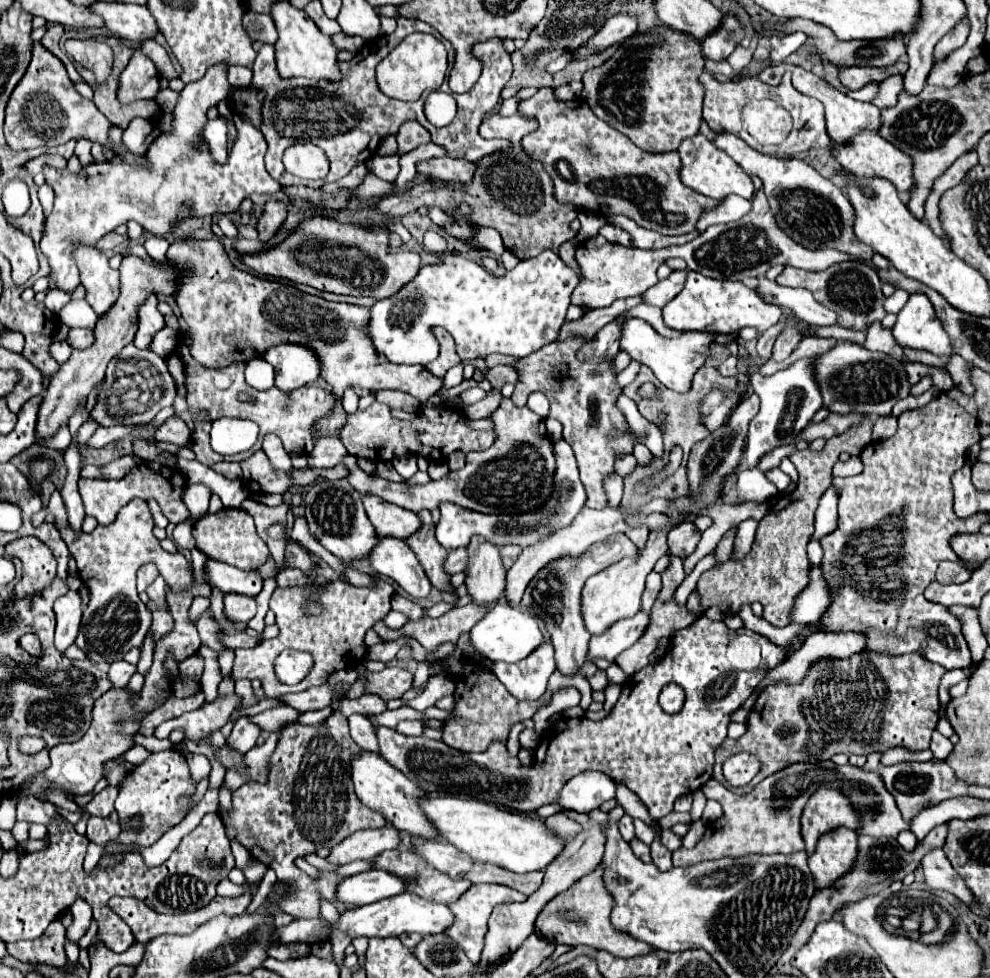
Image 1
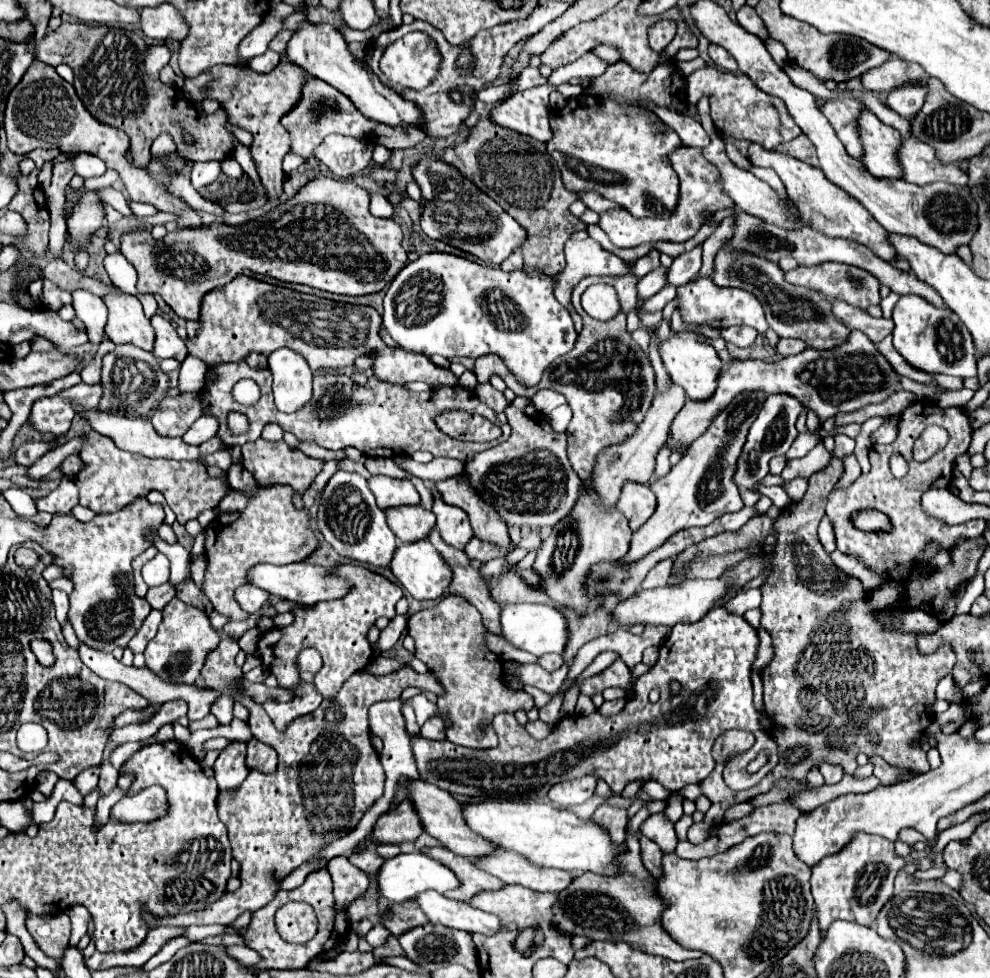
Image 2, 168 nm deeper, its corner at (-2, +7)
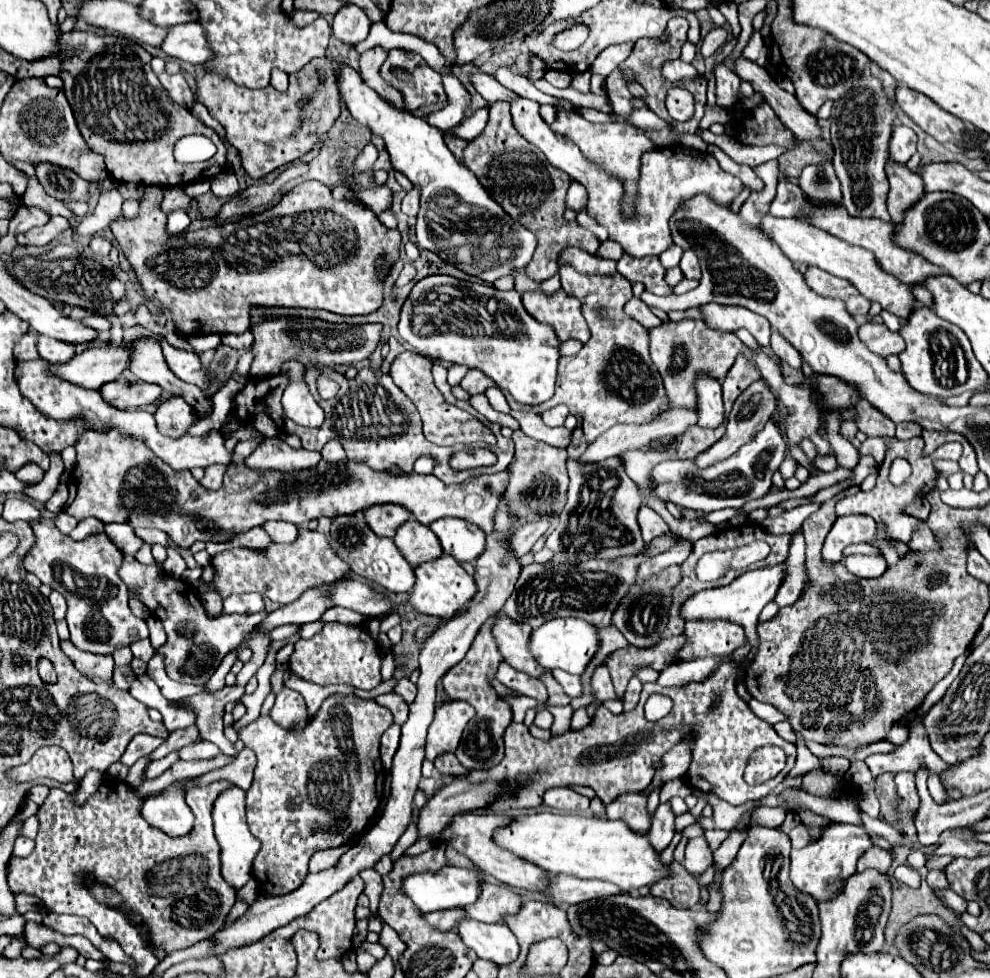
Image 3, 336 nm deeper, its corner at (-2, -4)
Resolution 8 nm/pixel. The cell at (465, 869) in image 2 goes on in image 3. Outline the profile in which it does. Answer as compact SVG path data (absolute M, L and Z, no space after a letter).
M480 883L480 895L476 903L464 907L464 913L476 921L500 923L502 915L516 913L522 907L520 895L508 887Z

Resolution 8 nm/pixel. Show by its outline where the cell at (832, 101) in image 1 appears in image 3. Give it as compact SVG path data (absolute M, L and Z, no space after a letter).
M888 157L888 167L884 169L888 175L888 213L892 217L892 221L900 221L900 215L912 205L916 203L922 193L924 193L924 183L920 179L918 173L910 171L908 165L900 165L900 163L892 163L892 159Z

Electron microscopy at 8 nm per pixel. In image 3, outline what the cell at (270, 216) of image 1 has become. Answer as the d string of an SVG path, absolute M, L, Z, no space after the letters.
M322 57L322 59L312 59L306 67L292 73L290 87L286 91L276 91L272 85L268 85L266 89L244 89L234 85L230 79L222 75L204 75L196 83L196 95L198 101L208 107L210 115L224 127L228 143L232 143L240 151L244 171L252 179L262 179L274 169L294 159L300 159L332 127L332 123L340 115L340 95L334 85L334 75L336 75L336 63L330 61L328 57Z

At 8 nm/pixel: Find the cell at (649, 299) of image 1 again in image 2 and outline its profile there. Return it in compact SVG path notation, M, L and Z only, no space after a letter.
M696 246L690 252L676 256L668 272L668 284L674 284L674 286L688 284L698 274L700 264L702 264L702 246Z

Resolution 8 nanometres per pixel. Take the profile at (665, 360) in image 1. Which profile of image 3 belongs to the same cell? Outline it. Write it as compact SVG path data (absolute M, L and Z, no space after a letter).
M698 373L694 379L696 389L696 411L698 411L698 425L700 427L718 427L724 419L722 407L722 385L718 379L710 377L708 373Z

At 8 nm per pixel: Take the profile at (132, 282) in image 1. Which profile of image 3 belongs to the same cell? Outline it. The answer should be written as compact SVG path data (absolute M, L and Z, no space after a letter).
M304 181L288 191L276 207L236 223L184 231L174 237L166 237L164 225L166 215L160 211L158 189L146 187L146 195L140 201L140 215L136 219L116 221L110 229L132 265L146 297L165 306L175 327L186 335L244 333L250 323L250 305L312 307L342 315L372 313L384 299L384 279L376 283L376 259L378 255L388 259L390 269L398 261L402 243L400 231L384 227L364 203L336 201L332 189L320 181Z

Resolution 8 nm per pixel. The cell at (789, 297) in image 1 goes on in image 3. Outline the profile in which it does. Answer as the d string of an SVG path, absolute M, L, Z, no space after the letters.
M870 321L860 325L860 339L868 349L872 349L872 353L882 357L904 351L904 339L898 333L892 333L886 325L876 325Z

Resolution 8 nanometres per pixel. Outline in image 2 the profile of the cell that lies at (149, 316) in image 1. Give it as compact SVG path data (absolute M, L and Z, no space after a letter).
M152 316L152 326L156 328L156 344L154 344L154 356L160 358L174 358L178 362L184 362L188 350L186 342L176 334L176 328L162 316Z

